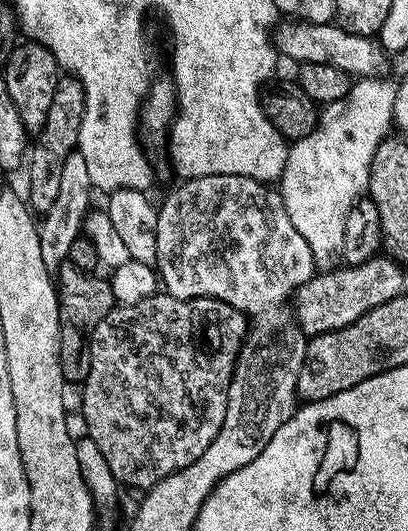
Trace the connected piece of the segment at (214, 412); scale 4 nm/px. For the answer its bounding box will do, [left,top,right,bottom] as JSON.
[81,293,249,489]

